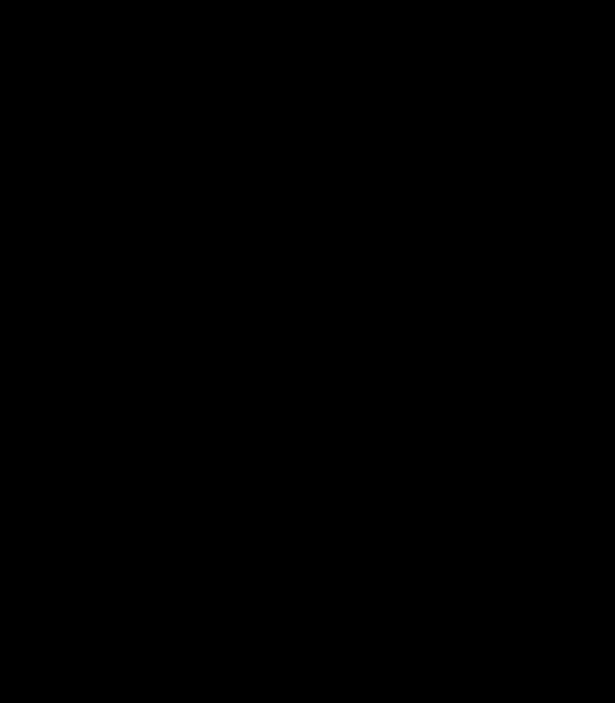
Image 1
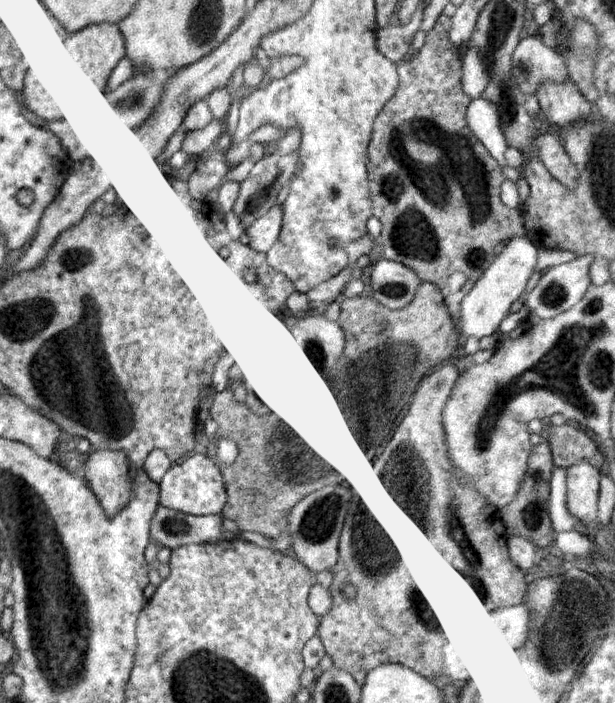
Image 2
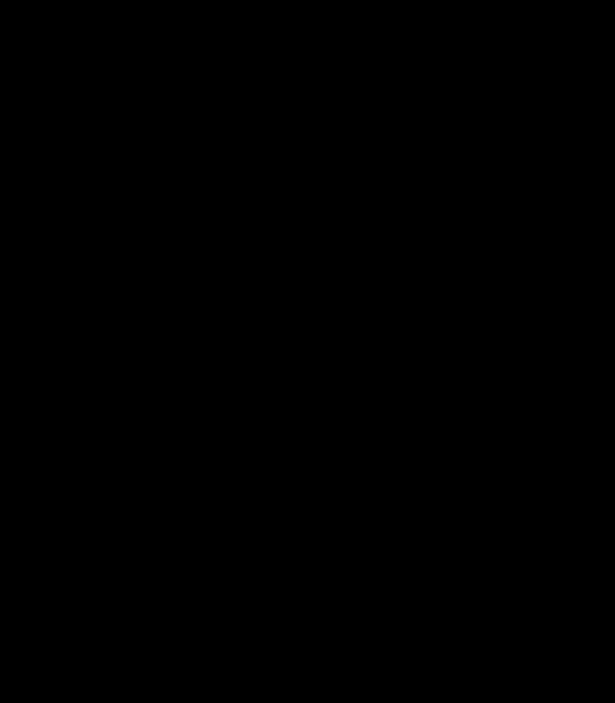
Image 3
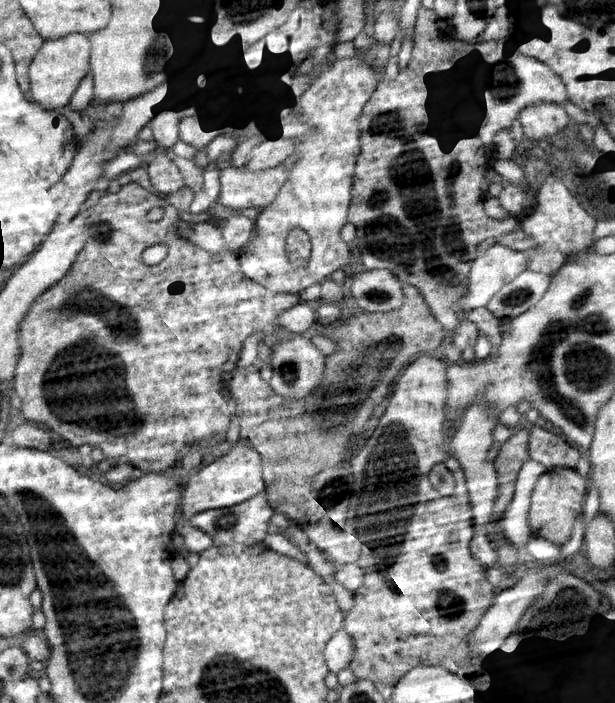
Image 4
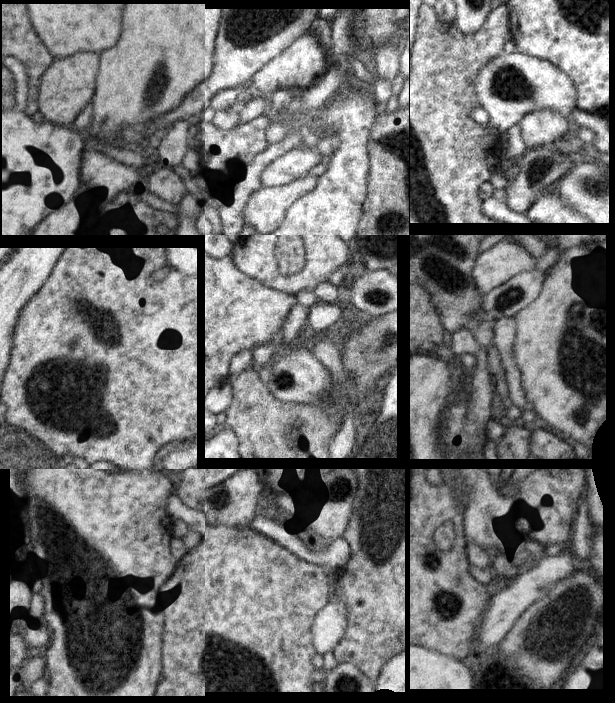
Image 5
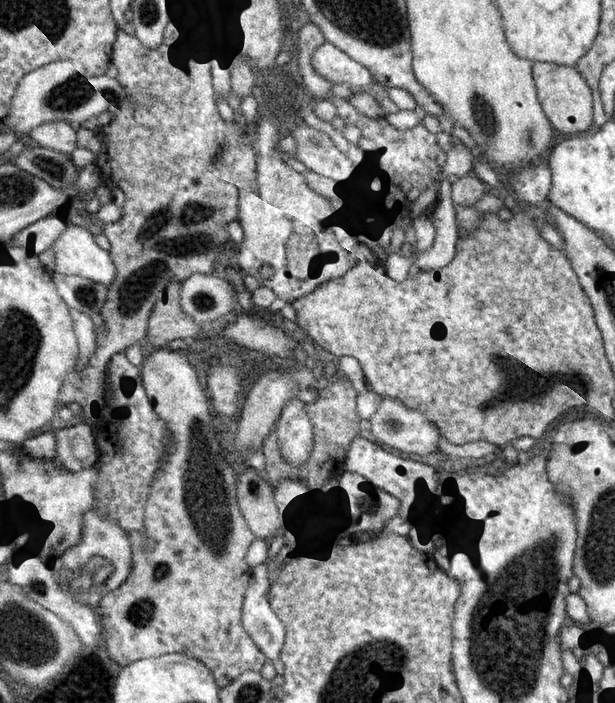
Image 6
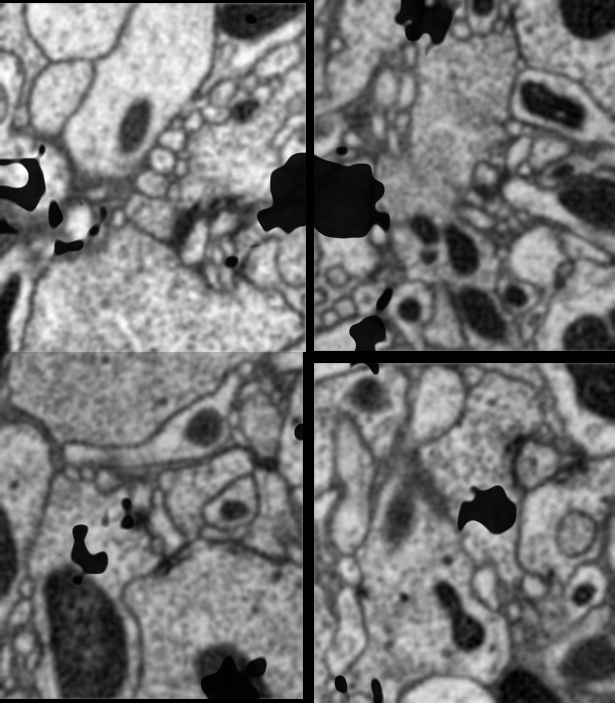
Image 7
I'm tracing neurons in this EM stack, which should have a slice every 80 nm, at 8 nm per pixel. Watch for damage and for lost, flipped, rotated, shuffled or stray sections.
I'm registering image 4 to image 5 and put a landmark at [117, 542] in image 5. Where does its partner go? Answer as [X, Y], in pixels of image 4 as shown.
[116, 560]

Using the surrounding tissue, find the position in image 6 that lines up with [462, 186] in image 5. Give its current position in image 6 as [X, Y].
[132, 188]

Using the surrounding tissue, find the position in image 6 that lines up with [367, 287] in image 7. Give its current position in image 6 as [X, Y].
[240, 279]

